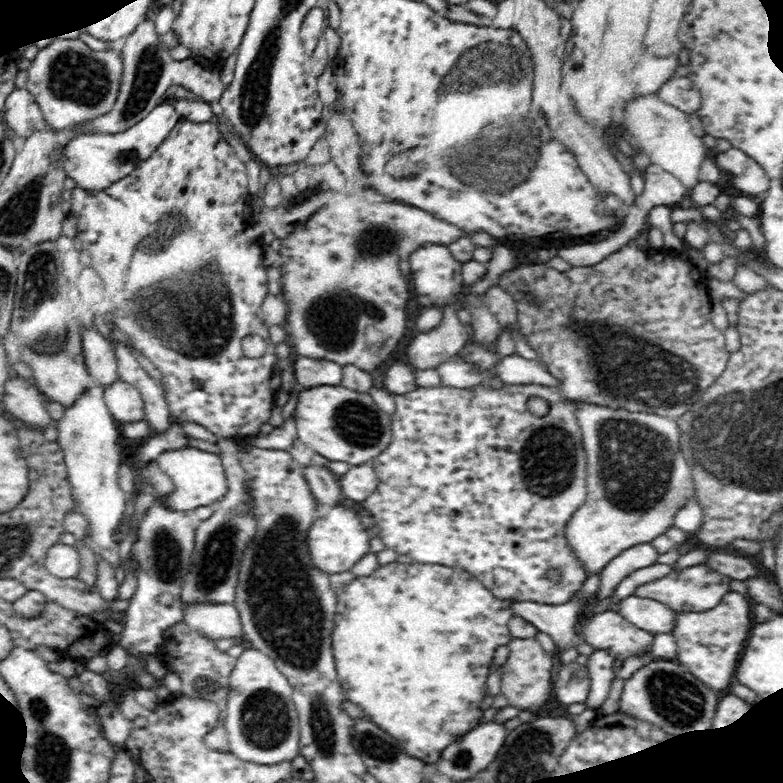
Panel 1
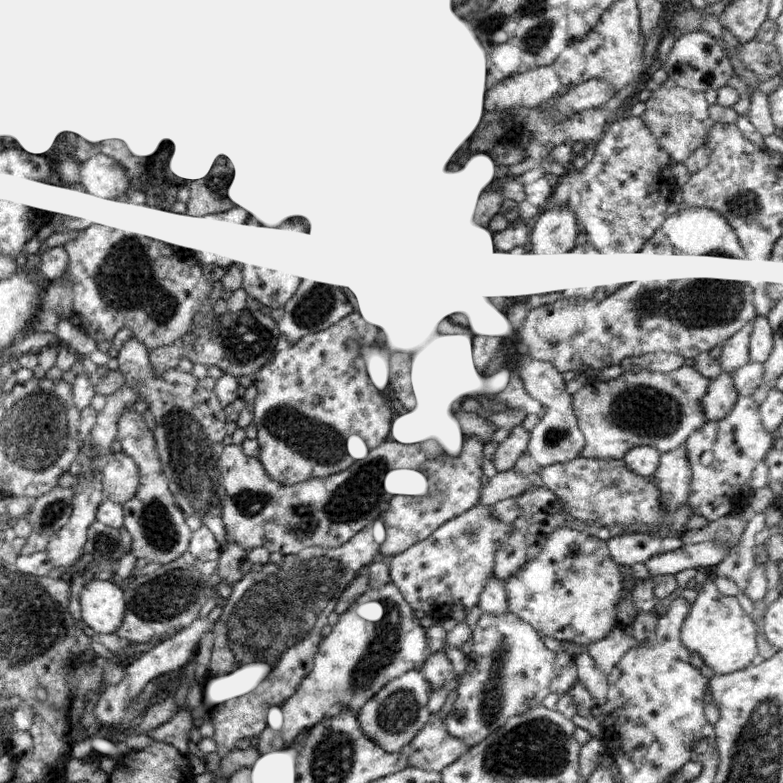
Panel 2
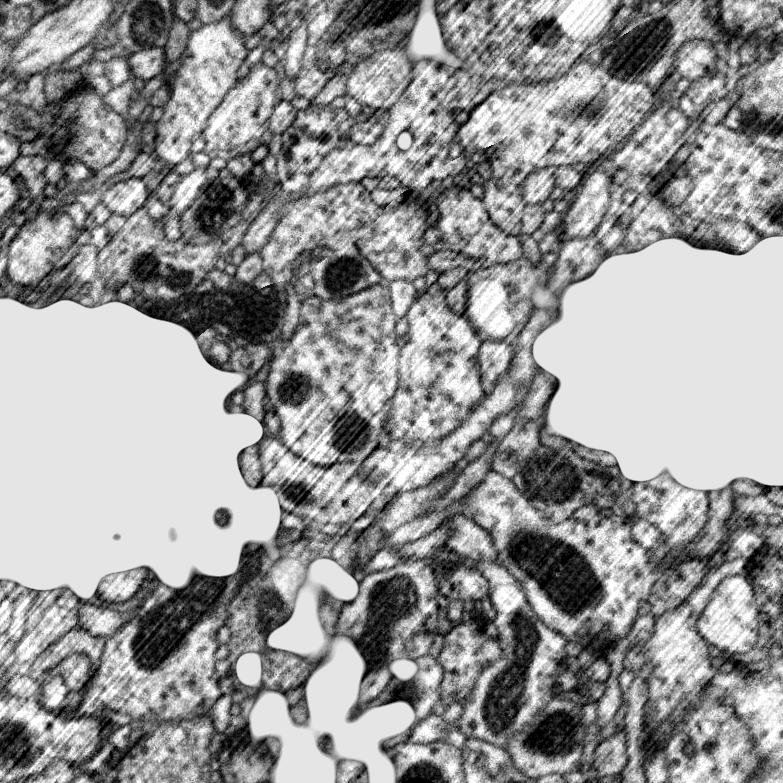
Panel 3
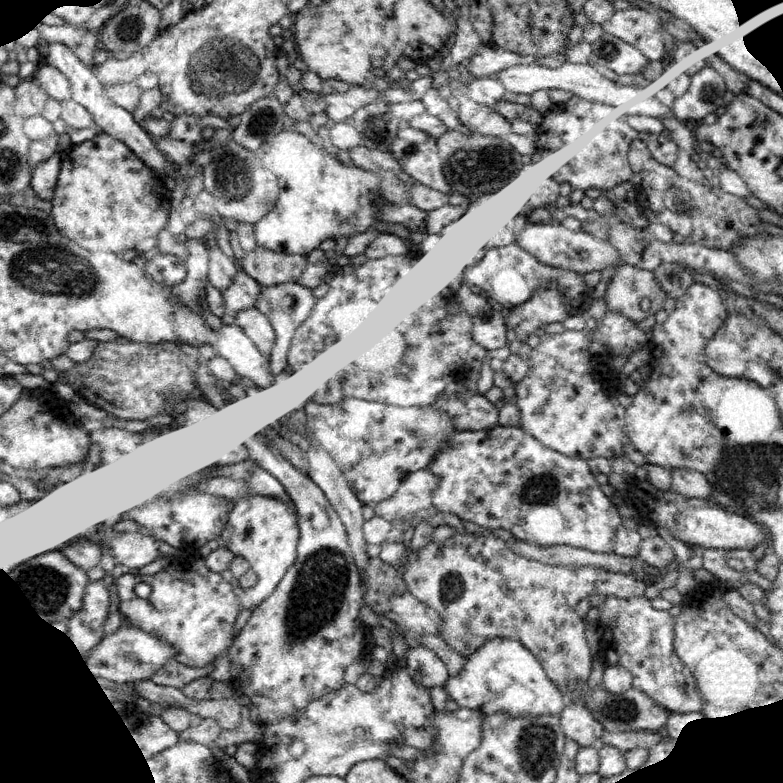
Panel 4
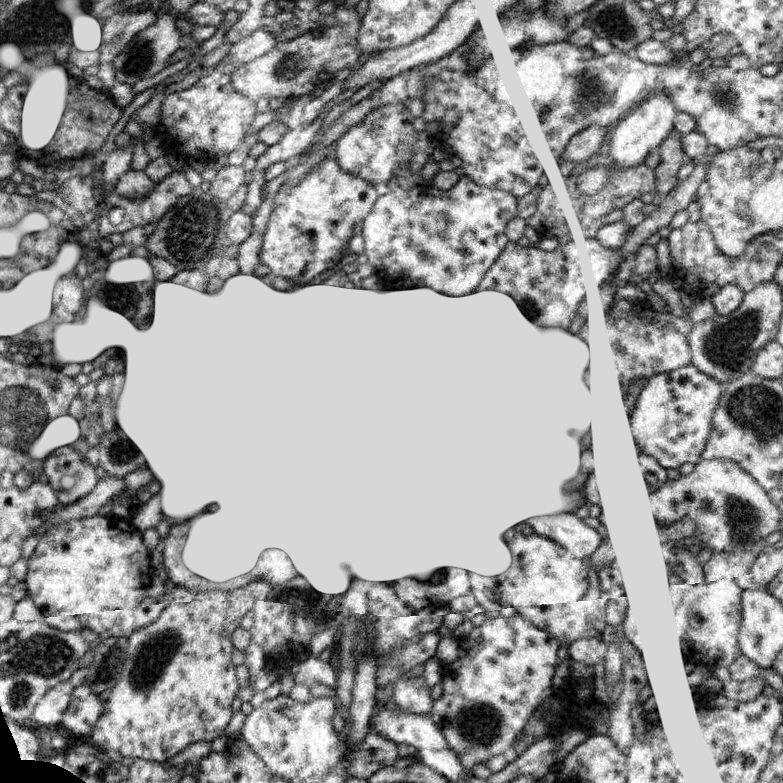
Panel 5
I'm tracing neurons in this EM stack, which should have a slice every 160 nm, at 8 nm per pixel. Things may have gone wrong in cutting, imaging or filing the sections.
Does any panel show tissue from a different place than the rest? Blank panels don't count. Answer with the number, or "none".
1

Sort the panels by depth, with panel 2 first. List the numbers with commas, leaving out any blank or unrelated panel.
2, 3, 4, 5

